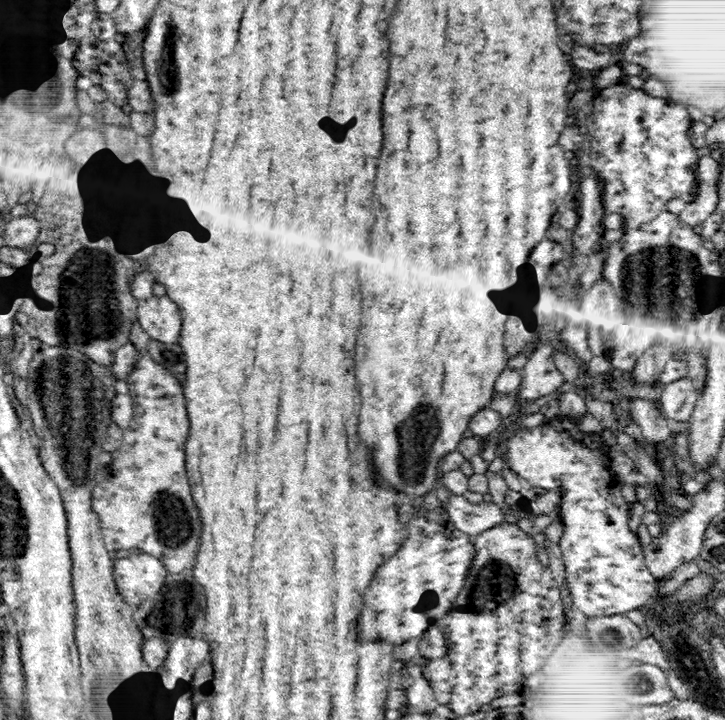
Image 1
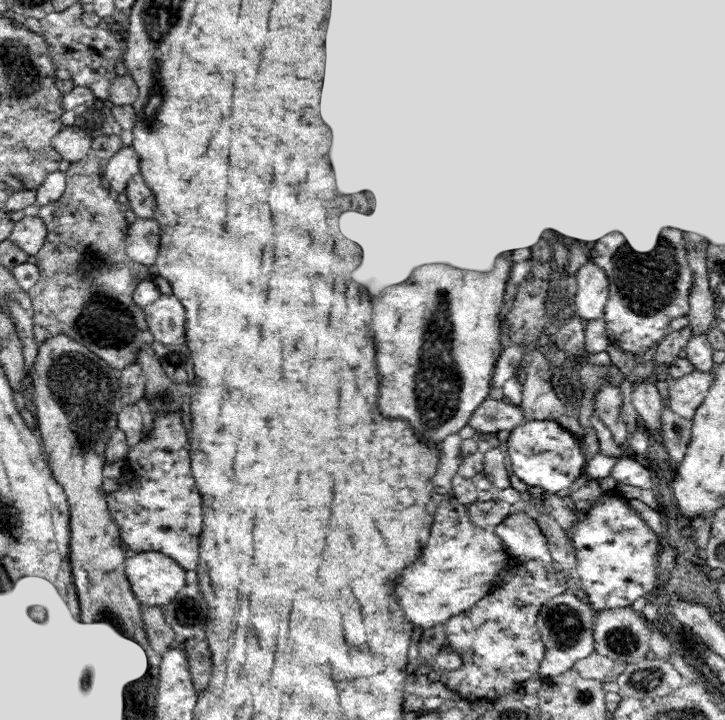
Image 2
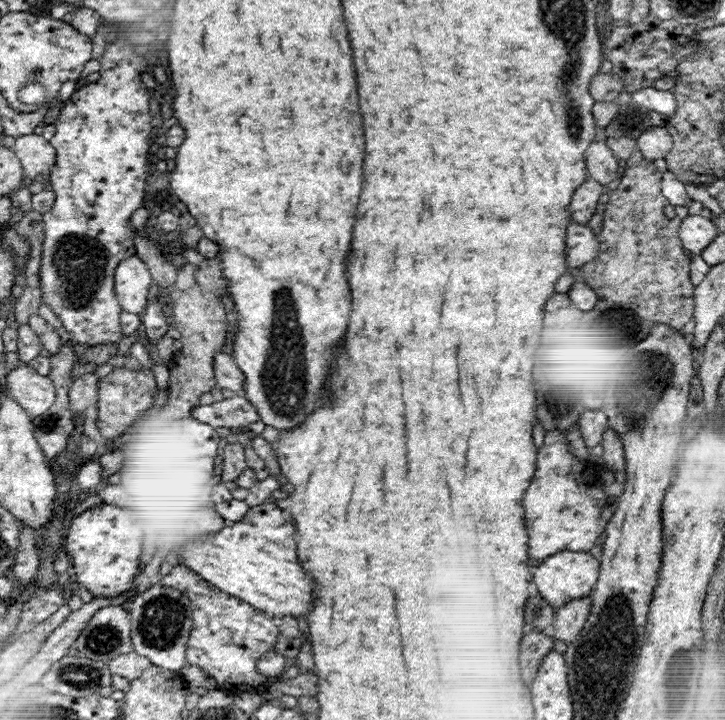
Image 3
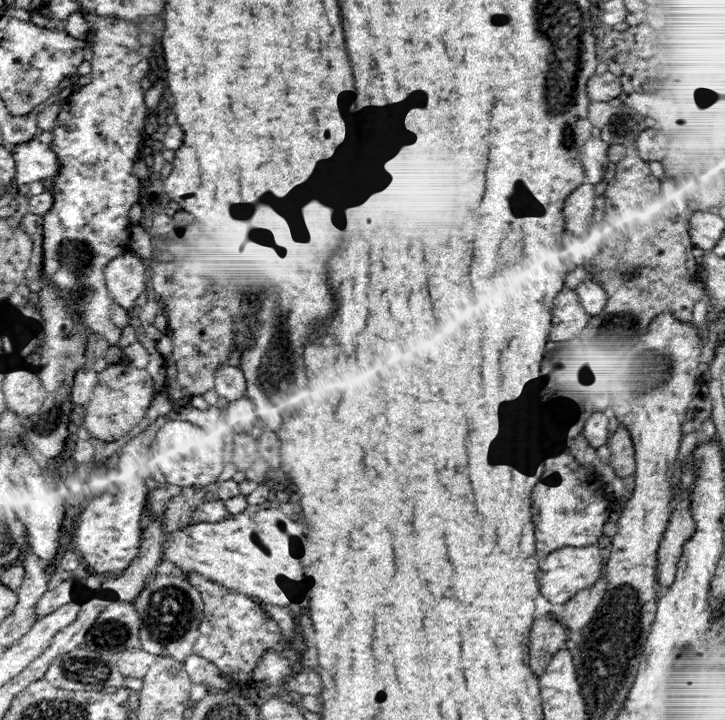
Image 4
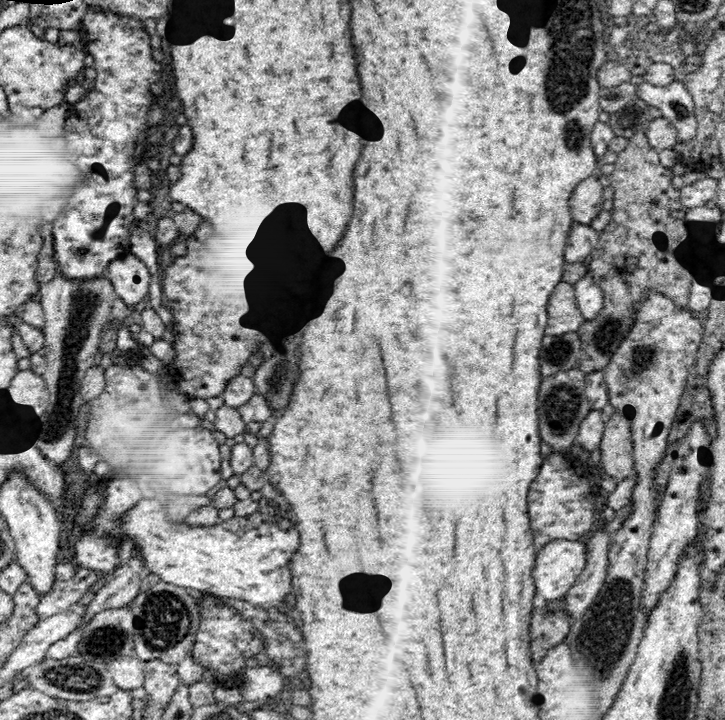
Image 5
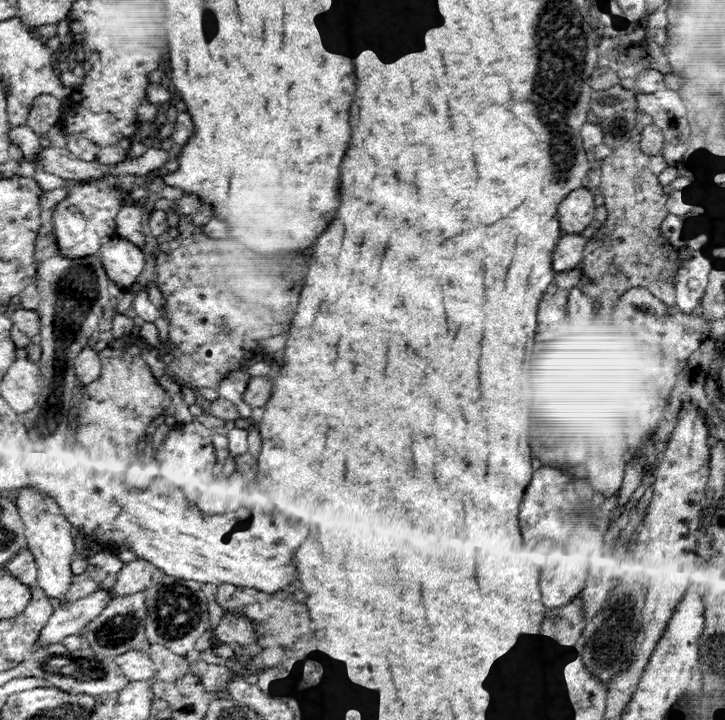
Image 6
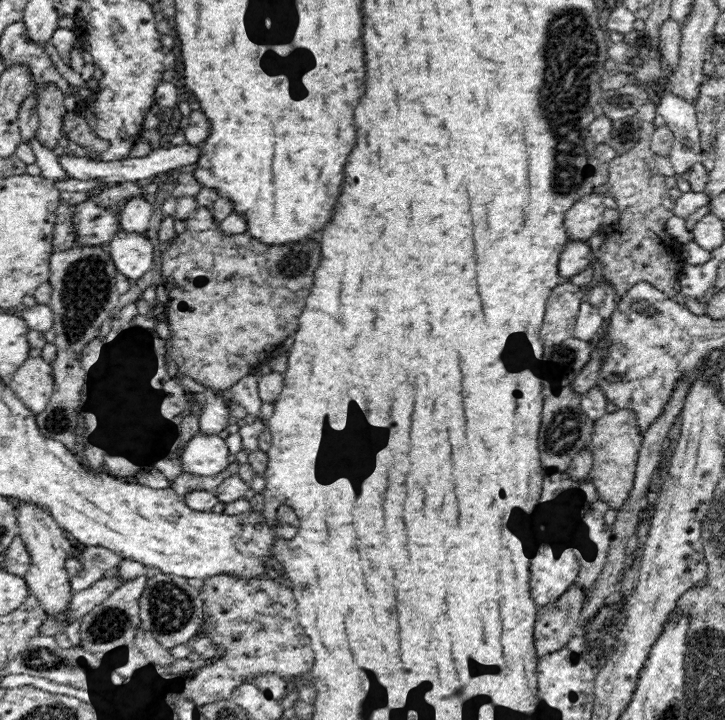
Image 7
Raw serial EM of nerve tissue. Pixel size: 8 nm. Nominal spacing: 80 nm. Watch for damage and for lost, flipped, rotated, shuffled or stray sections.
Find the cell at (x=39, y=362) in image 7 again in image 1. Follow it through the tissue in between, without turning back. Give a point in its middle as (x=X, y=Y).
(x=678, y=399)

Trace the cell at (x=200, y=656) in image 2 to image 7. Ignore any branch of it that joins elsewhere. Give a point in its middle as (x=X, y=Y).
(x=555, y=625)

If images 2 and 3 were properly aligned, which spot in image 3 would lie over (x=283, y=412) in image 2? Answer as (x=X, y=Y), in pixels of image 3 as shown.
(x=441, y=412)

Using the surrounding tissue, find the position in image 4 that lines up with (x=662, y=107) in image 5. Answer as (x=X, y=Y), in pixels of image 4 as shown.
(x=655, y=118)

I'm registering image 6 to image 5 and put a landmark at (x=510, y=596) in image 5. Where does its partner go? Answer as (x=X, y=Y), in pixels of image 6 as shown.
(x=518, y=605)

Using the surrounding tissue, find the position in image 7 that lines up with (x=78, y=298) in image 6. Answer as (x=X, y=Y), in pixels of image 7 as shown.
(x=87, y=300)

